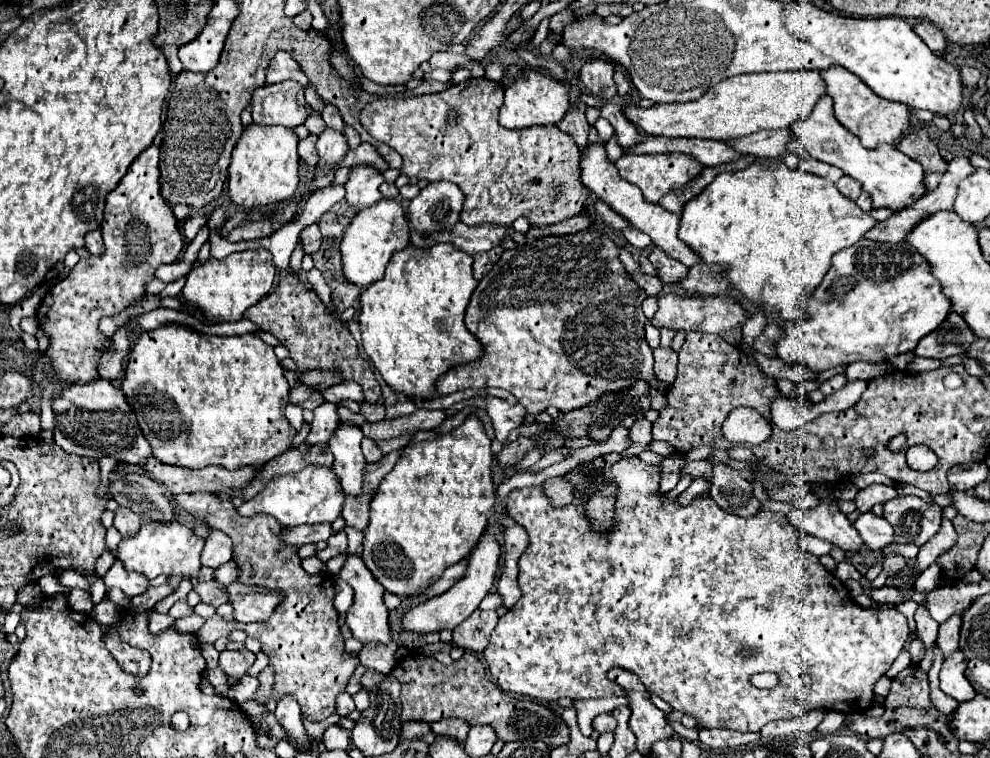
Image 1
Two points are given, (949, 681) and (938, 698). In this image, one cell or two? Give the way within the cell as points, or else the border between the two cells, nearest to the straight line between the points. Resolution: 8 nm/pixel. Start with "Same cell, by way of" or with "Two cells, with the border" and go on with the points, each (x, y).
Two cells, with the border (945, 658), (939, 672), (939, 686), (940, 689), (942, 689), (942, 691), (946, 693), (946, 695), (954, 697), (956, 701), (959, 701), (959, 703)

